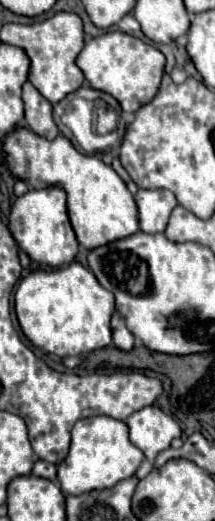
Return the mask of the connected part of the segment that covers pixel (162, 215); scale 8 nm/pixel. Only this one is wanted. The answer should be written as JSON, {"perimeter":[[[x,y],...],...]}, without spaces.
{"perimeter":[[[139,190],[135,202],[139,208],[139,228],[147,234],[163,232],[177,206],[177,198],[169,190]]]}

